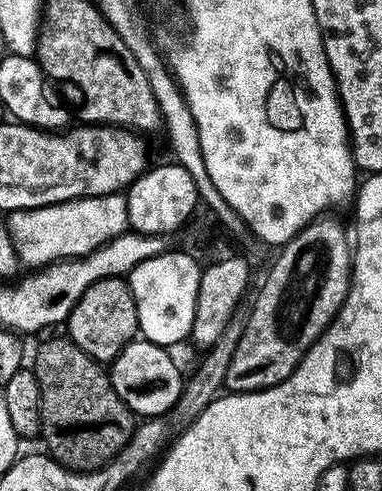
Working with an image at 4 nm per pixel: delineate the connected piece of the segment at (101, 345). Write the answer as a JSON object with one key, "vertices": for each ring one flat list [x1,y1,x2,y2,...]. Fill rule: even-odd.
{"vertices":[[122,277,102,278,80,296,65,321,66,333,90,358,100,364,115,361,119,351,136,337,139,317,130,285],[123,281,123,282,122,282]]}

